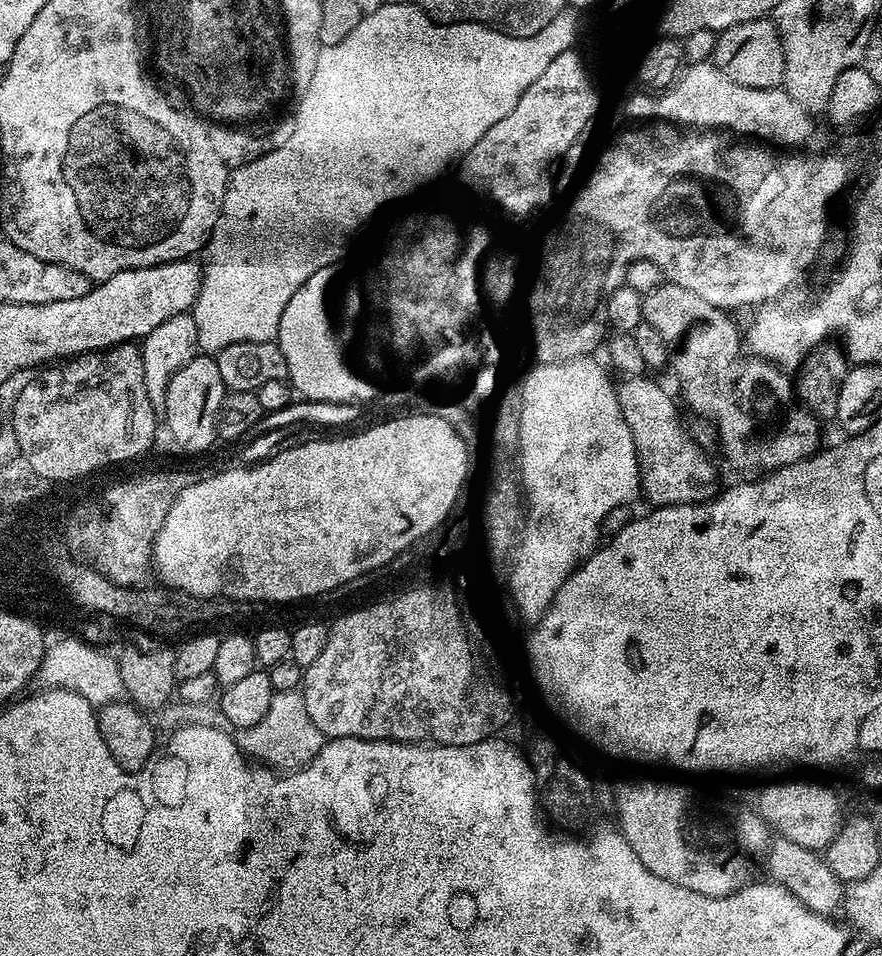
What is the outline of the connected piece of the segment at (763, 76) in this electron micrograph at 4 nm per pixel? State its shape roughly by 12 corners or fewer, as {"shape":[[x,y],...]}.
{"shape":[[765,18],[719,33],[714,63],[730,82],[780,88],[779,27]]}

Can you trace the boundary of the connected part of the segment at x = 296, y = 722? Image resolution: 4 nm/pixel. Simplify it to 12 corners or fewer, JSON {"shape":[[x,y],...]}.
{"shape":[[299,691],[275,693],[235,741],[272,770],[313,760],[326,737]]}

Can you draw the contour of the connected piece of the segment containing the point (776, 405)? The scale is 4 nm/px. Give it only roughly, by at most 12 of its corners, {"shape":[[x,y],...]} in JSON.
{"shape":[[665,282],[644,324],[738,467],[815,456],[793,377],[744,356],[725,309]]}

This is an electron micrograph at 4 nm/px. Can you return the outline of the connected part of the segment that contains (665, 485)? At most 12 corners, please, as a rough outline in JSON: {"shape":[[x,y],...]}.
{"shape":[[624,376],[620,408],[649,505],[697,504],[720,472],[684,425],[677,393]]}

